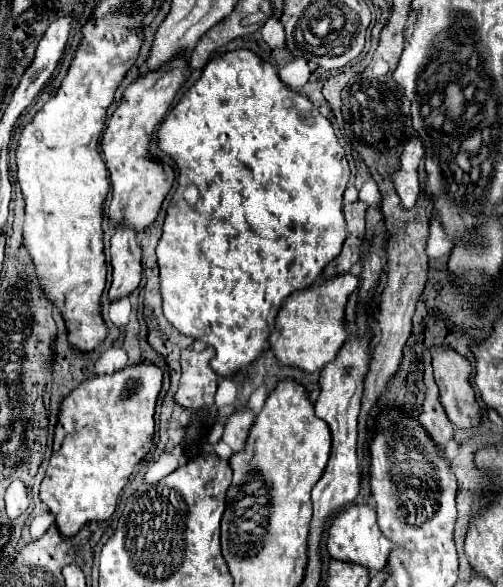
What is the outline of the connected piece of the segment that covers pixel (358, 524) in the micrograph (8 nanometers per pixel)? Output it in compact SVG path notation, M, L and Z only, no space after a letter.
M348 505L332 519L332 525L326 537L326 547L334 559L360 563L370 571L372 569L380 571L386 567L386 561L390 551L394 549L394 543L380 531L376 523L376 511L370 505Z

